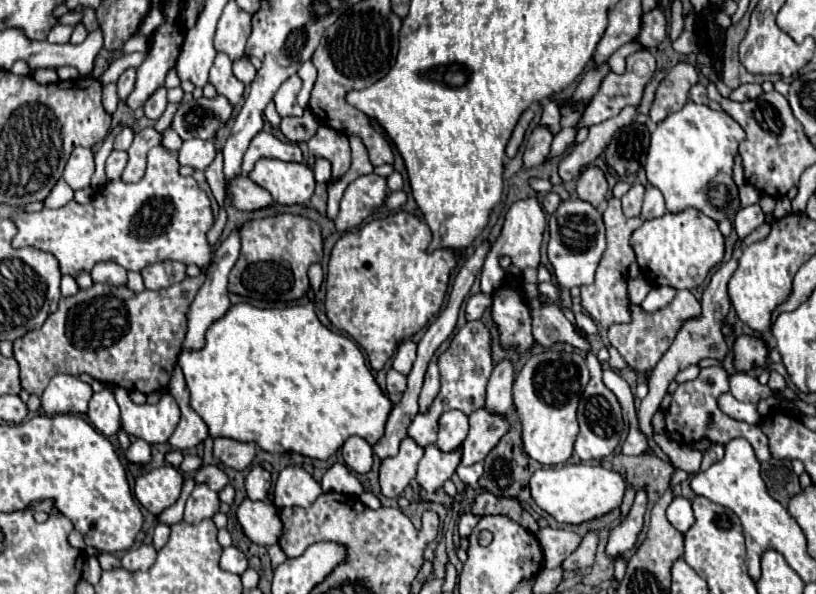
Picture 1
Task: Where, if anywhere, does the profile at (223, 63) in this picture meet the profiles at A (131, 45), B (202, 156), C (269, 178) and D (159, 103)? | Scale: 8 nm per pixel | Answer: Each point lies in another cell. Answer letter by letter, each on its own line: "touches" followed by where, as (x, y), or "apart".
A: apart
B: apart
C: apart
D: apart

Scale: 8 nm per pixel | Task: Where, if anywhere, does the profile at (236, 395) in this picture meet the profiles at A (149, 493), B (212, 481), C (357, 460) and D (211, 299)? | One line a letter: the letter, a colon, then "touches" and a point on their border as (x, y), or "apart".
A: apart
B: apart
C: touches (357, 436)
D: touches (205, 334)

